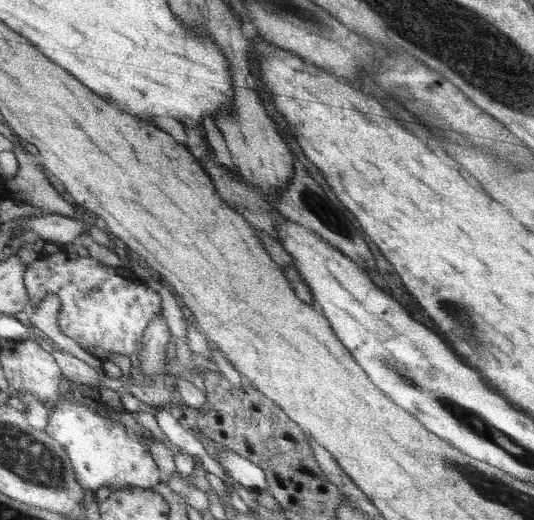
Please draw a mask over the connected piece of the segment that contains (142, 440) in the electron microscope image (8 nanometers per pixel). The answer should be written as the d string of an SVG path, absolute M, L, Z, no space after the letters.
M63 398L55 401L51 415L43 430L68 451L82 488L97 491L108 486L113 493L135 487L150 489L162 481L161 472L147 447L156 438L138 424L129 411L118 411L118 422L112 422L112 418L105 418L83 404Z

